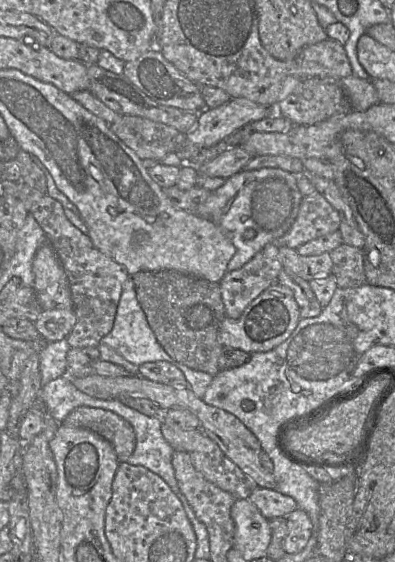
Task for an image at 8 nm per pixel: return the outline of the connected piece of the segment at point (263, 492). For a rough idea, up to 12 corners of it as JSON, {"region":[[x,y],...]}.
{"region":[[257,488],[248,499],[268,520],[298,508],[292,497]]}

